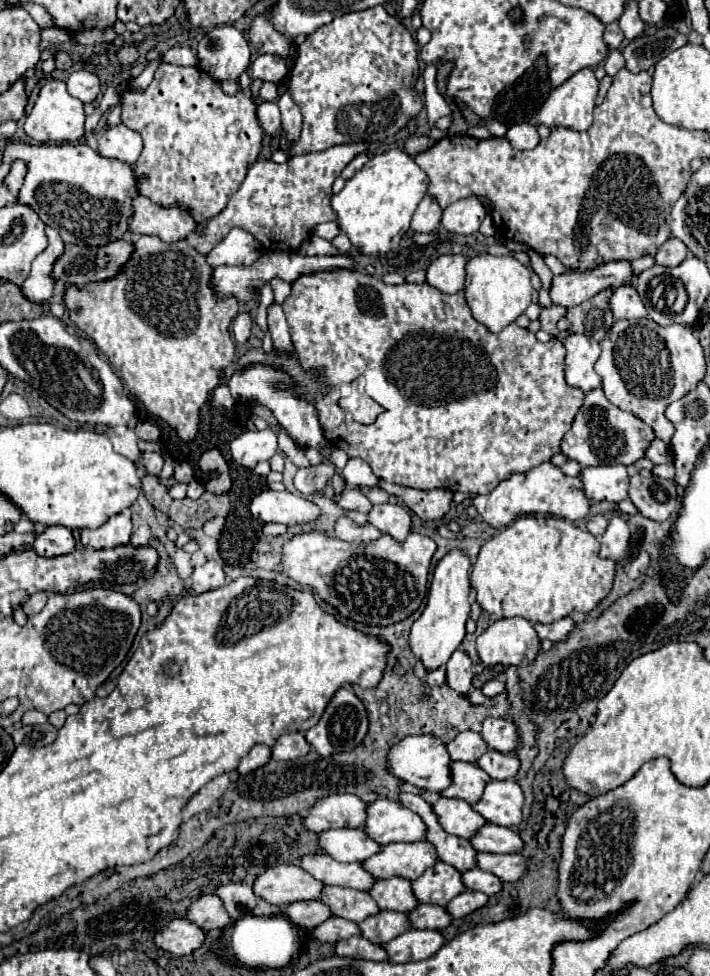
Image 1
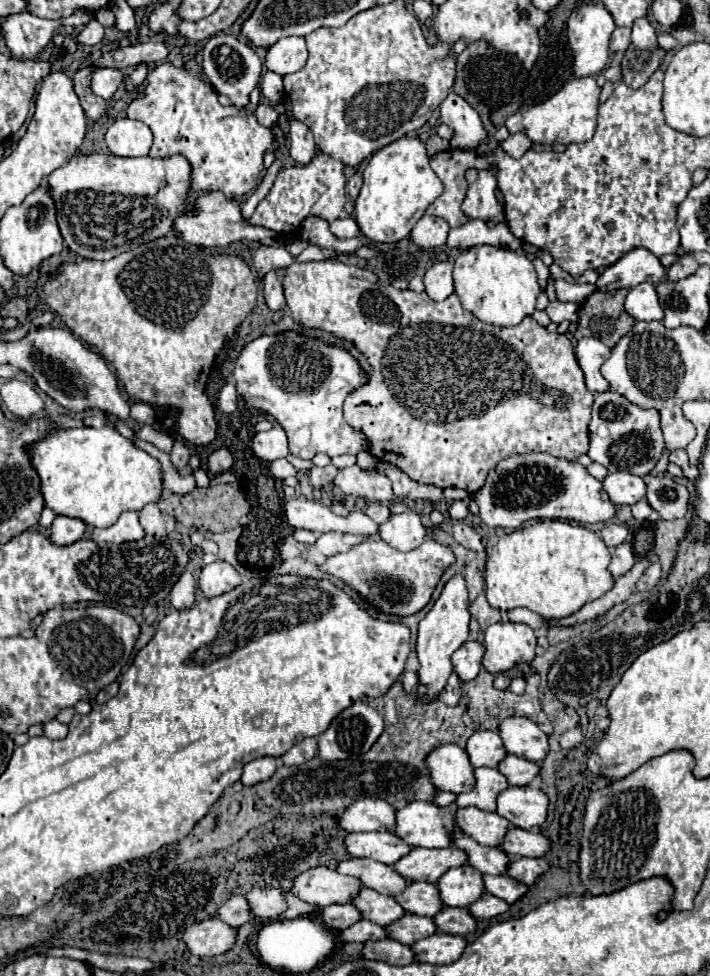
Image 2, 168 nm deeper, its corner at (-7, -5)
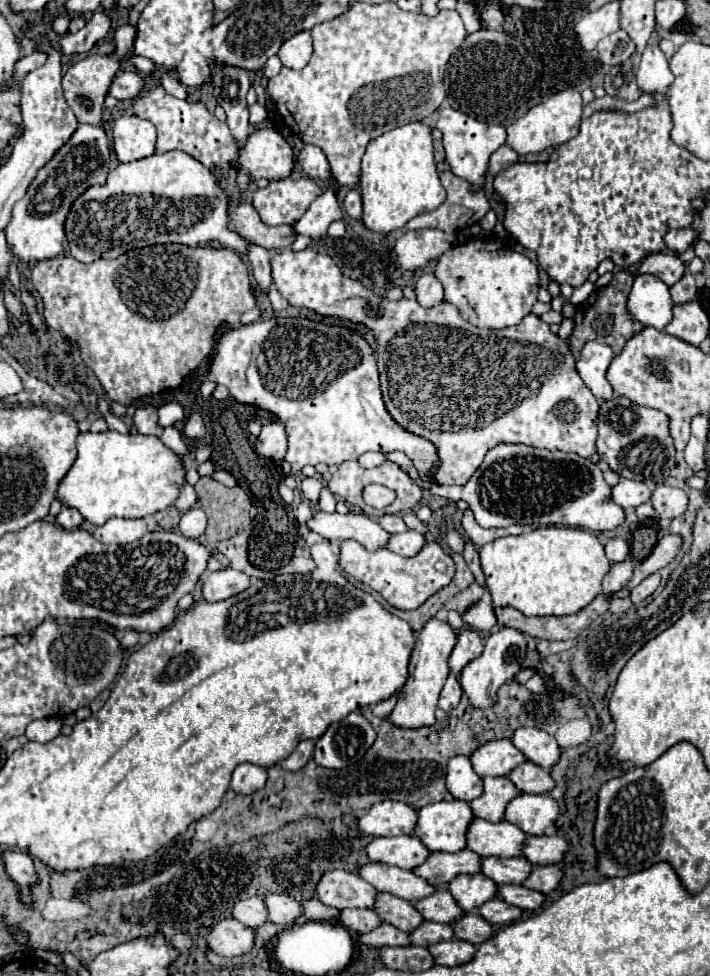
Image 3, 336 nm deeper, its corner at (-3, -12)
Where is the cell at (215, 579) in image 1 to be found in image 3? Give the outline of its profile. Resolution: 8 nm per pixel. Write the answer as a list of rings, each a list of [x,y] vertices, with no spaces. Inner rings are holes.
[[[223,568],[219,572],[211,572],[207,578],[203,578],[203,596],[207,602],[219,602],[227,600],[243,590],[247,590],[251,584],[249,576],[233,570],[233,568]]]

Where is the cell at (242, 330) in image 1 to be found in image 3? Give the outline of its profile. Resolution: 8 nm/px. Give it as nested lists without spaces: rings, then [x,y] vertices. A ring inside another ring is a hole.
[[[173,150],[109,170],[105,186],[91,186],[75,200],[65,234],[71,256],[81,262],[99,260],[101,254],[103,258],[117,258],[131,248],[167,242],[185,246],[221,242],[225,248],[247,254],[247,242],[237,232],[229,232],[227,208],[229,198],[219,178],[193,156]]]

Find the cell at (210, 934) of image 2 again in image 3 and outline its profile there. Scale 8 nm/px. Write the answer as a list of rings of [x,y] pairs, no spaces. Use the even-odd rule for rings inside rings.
[[[225,918],[215,924],[207,942],[209,948],[221,956],[243,956],[251,952],[255,932],[253,928],[237,922],[235,918]]]

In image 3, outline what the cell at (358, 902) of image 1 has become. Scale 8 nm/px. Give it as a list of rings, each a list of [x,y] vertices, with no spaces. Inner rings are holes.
[[[381,892],[375,910],[383,918],[383,922],[393,924],[403,932],[413,932],[423,922],[423,916],[413,908],[409,900],[397,898],[389,892]]]

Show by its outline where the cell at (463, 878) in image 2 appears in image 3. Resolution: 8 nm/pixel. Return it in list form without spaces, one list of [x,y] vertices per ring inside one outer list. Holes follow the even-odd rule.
[[[461,874],[449,884],[449,892],[465,912],[473,912],[497,896],[497,884],[485,874]]]

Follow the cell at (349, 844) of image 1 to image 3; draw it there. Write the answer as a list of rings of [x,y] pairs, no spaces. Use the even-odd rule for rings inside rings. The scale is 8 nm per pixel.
[[[391,836],[375,838],[367,846],[367,856],[371,862],[415,870],[431,856],[431,850],[417,836]]]

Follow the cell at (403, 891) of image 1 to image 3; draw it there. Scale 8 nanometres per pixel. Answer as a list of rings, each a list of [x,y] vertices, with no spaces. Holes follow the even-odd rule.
[[[439,888],[435,894],[415,902],[413,906],[423,914],[425,920],[431,920],[431,922],[453,924],[465,916],[465,910],[455,902],[451,892],[445,888]]]

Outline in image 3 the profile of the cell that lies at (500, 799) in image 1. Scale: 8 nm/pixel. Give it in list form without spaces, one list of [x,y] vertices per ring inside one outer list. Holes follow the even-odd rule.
[[[521,794],[509,802],[505,820],[519,826],[525,834],[545,834],[559,816],[559,804],[549,794]]]

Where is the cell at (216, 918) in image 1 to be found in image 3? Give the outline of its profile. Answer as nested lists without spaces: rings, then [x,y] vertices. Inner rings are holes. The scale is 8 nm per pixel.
[[[253,896],[247,900],[241,900],[235,904],[233,914],[235,920],[243,922],[245,926],[259,928],[261,924],[267,922],[267,908],[265,908],[265,898],[263,896]]]

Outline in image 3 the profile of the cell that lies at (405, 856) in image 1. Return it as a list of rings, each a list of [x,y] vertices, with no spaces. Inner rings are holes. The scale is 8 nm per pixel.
[[[461,850],[455,854],[433,852],[431,858],[415,870],[421,878],[431,882],[435,888],[445,888],[459,874],[477,874],[481,872],[481,856],[473,850]]]

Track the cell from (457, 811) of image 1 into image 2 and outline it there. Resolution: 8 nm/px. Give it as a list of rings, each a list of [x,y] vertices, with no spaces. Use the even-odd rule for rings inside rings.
[[[477,807],[457,809],[455,823],[463,833],[471,835],[477,843],[495,845],[495,847],[501,845],[505,833],[509,829],[507,819],[503,819],[491,811],[481,811]]]

